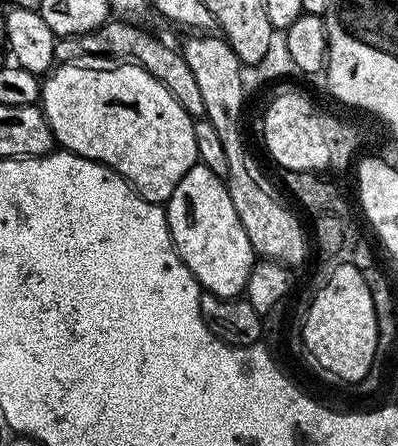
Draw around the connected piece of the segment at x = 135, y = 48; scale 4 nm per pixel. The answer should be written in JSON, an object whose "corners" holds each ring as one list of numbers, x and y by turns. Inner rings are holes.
{"corners":[[110,19,90,33,57,37,54,62,57,65,74,65,99,71,134,65,147,71,155,79,159,79,159,83,163,83,163,87,167,87,167,91,175,95,183,111,187,111,190,117,204,118,203,95,199,92,199,83,195,83,195,75,191,75,184,52,177,50,176,53,167,42,160,41,155,34,148,33,137,25,140,24,129,19]]}

